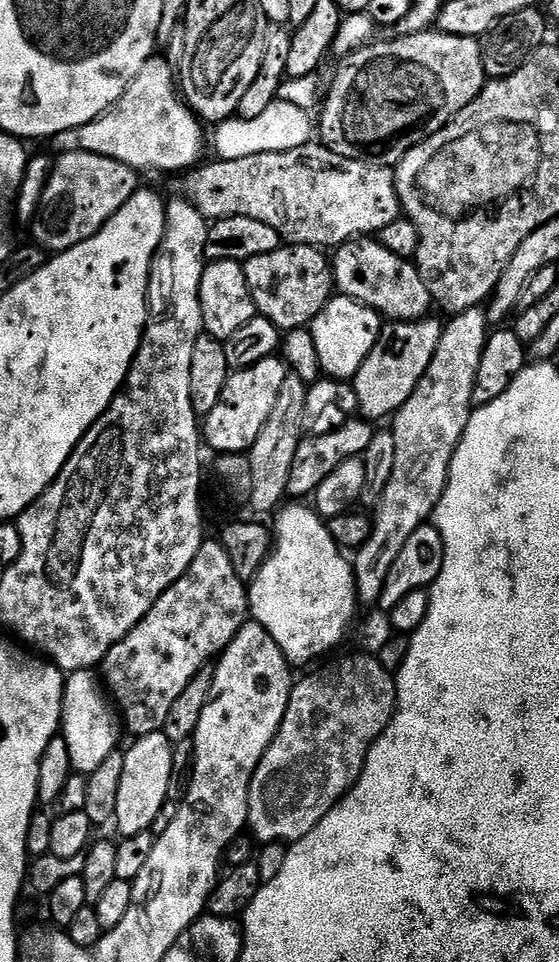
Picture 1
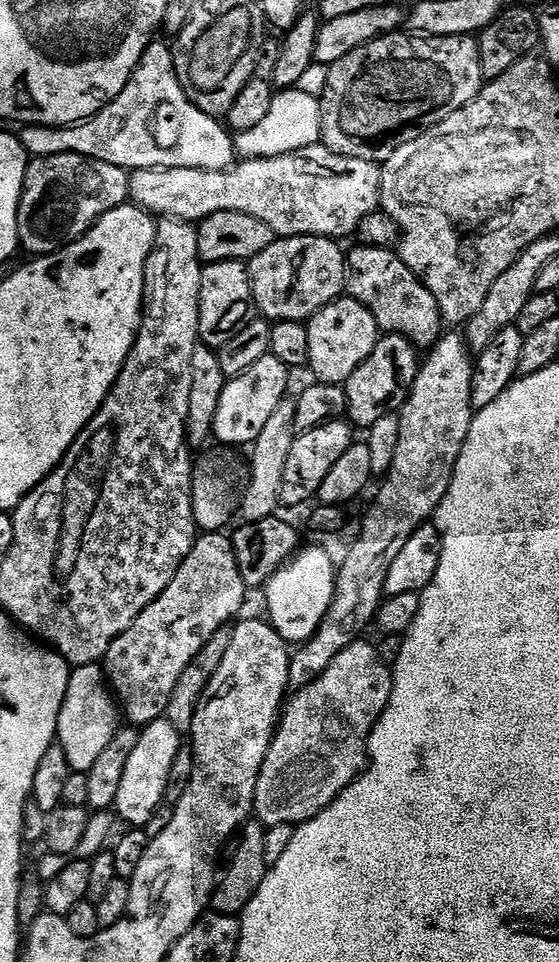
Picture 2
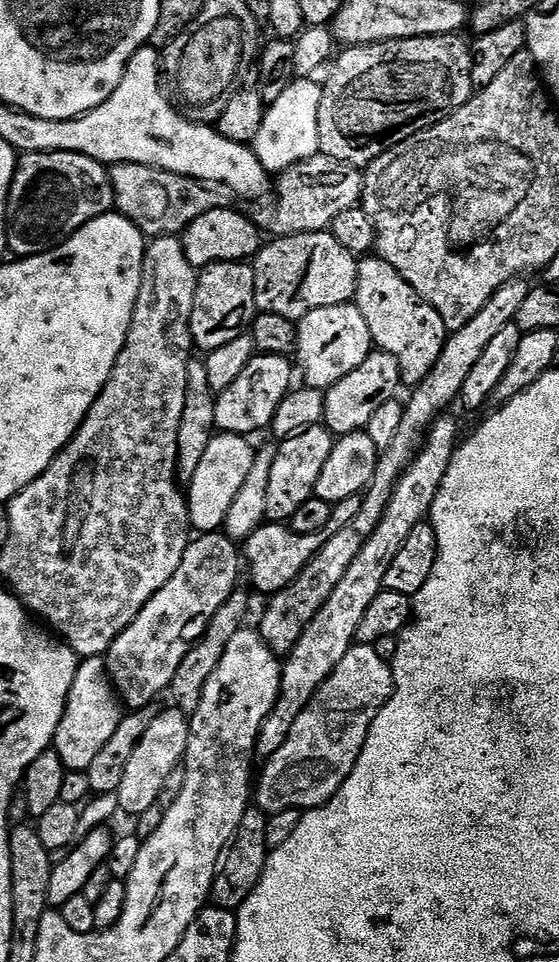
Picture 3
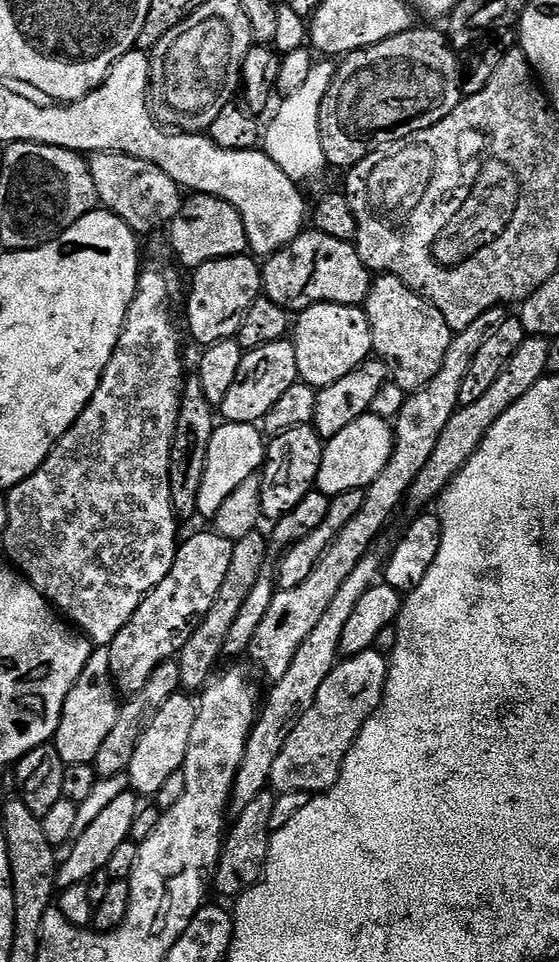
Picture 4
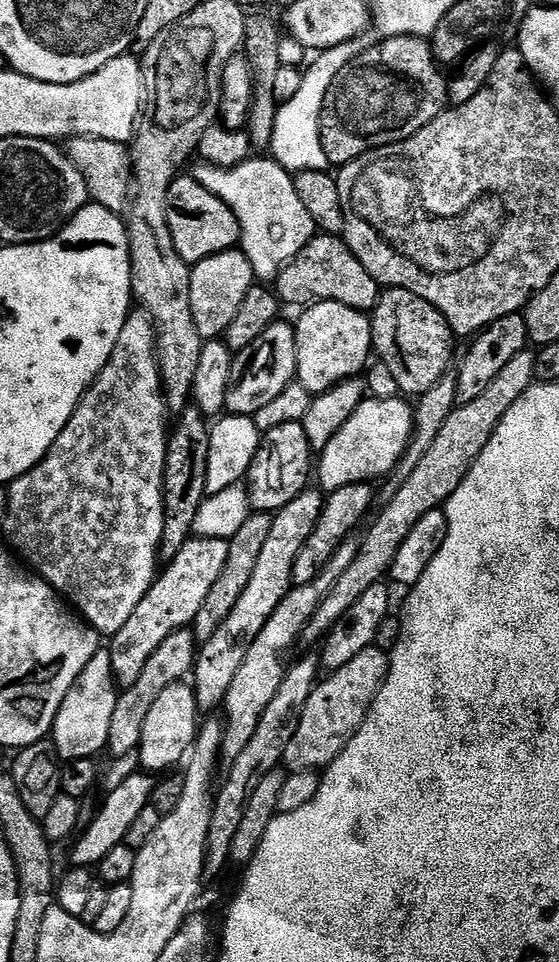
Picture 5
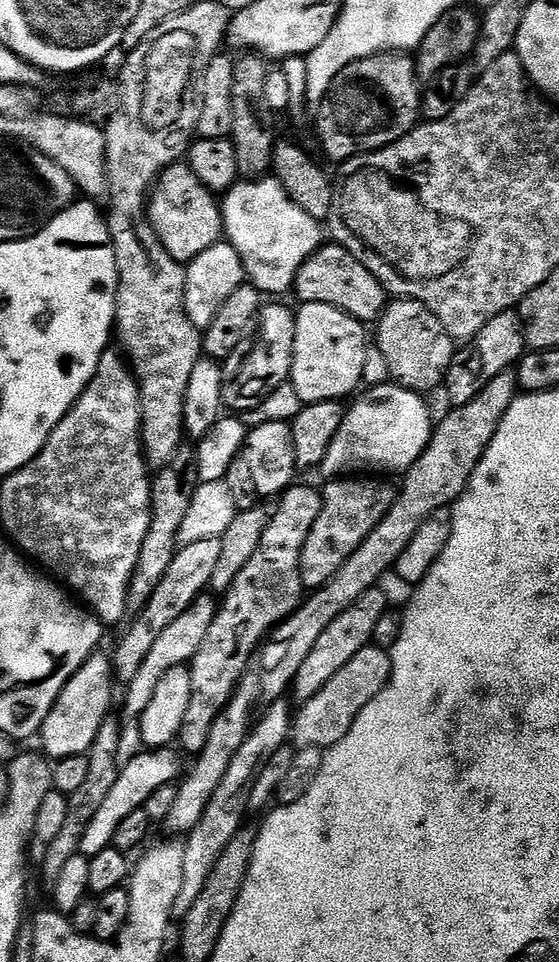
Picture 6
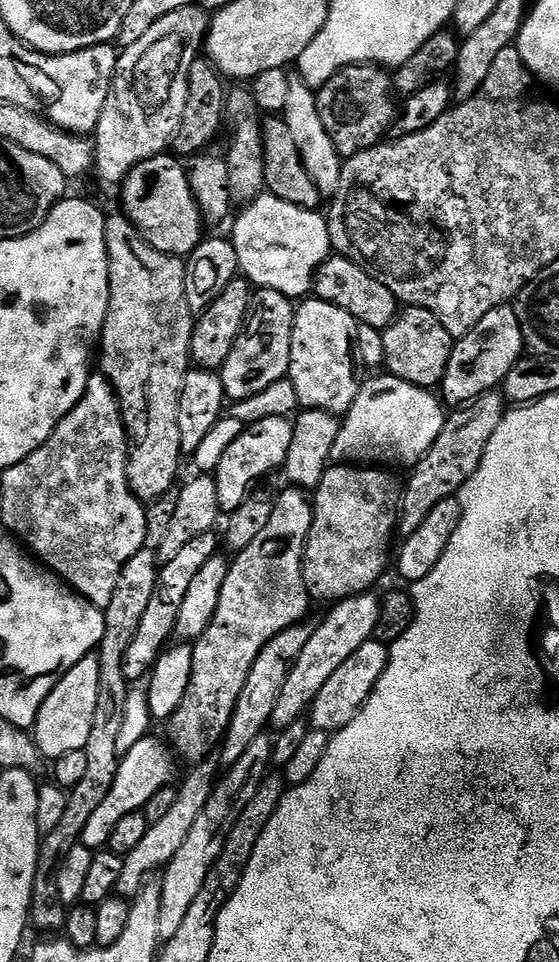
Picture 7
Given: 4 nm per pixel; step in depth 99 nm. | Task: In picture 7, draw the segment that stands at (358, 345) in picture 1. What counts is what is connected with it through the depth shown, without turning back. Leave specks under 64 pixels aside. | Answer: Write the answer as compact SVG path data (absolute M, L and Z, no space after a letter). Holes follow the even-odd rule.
M308 298L296 308L287 379L294 382L301 409L322 410L340 418L354 406L362 383L356 373L359 329L355 318L330 302Z

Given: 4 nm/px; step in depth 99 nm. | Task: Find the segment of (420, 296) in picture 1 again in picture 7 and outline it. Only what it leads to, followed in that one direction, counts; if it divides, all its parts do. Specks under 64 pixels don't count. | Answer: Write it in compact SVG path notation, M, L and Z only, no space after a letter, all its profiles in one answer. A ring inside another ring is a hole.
M405 307L397 315L395 322L383 329L382 335L386 346L383 367L391 375L429 390L443 385L454 336L449 328L442 326L442 322L438 322L438 318L430 310Z

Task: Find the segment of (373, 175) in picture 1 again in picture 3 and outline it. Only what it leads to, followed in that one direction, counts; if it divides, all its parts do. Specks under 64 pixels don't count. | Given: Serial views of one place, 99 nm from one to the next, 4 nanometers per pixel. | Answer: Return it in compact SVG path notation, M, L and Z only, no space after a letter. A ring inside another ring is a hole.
M317 154L290 166L279 173L274 184L276 208L264 212L263 227L272 231L273 237L297 236L307 232L322 232L331 229L332 223L344 210L350 210L361 203L364 195L364 174L361 169ZM114 164L111 165L110 175L112 177L112 198L115 211L121 216L132 220L134 226L138 226L145 237L155 238L158 236L174 236L183 233L185 228L198 218L198 214L206 214L206 210L217 207L218 200L209 185L190 178L179 176L173 172L167 172L161 168L151 168L141 164Z

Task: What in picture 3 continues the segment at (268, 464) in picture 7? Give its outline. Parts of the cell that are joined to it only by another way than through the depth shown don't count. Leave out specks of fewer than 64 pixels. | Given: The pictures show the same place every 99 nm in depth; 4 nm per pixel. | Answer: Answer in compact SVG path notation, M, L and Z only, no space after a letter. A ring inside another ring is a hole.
M319 423L275 445L274 466L270 466L270 483L266 486L265 521L291 521L292 516L298 514L298 509L315 497L318 477L330 458L333 443L332 431Z

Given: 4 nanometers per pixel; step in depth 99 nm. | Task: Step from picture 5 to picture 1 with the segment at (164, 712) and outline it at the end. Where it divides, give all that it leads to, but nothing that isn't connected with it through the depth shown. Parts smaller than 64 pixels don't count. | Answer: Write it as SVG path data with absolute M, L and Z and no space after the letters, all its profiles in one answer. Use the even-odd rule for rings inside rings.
M164 731L146 734L131 741L133 744L124 752L124 765L122 766L122 786L118 786L118 810L114 828L120 831L121 837L142 834L151 829L154 818L158 818L158 810L169 803L168 791L170 790L170 766L172 765L172 743L166 738Z

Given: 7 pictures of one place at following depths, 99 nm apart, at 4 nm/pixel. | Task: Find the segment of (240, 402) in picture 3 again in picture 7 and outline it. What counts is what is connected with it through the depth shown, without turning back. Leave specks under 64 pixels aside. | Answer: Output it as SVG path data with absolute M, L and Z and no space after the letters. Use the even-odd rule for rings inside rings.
M269 288L253 291L244 329L240 331L238 342L234 342L234 350L230 350L230 358L226 358L223 368L219 369L224 395L229 401L250 398L250 394L258 394L266 390L266 386L287 377L295 321L296 308L287 296Z

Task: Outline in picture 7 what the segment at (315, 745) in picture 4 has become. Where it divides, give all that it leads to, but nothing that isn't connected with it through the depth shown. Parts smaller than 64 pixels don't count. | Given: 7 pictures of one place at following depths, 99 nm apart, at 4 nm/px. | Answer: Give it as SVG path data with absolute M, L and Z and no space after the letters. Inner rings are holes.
M378 639L367 640L358 646L358 650L354 650L354 654L350 654L350 658L346 658L346 662L342 662L342 666L338 666L338 670L334 670L333 676L327 680L326 686L322 686L318 698L314 698L312 703L310 724L313 729L335 734L350 726L360 707L370 698L374 686L378 686L378 678L382 678L386 670L388 649L389 645Z

